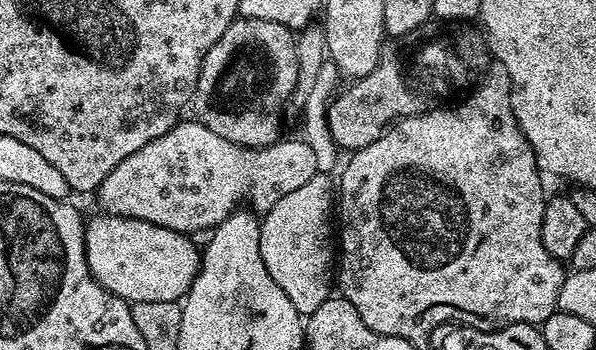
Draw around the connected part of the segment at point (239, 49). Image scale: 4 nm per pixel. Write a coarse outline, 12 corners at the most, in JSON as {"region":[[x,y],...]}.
{"region":[[237,20],[207,51],[192,108],[246,149],[282,136],[294,30]]}

